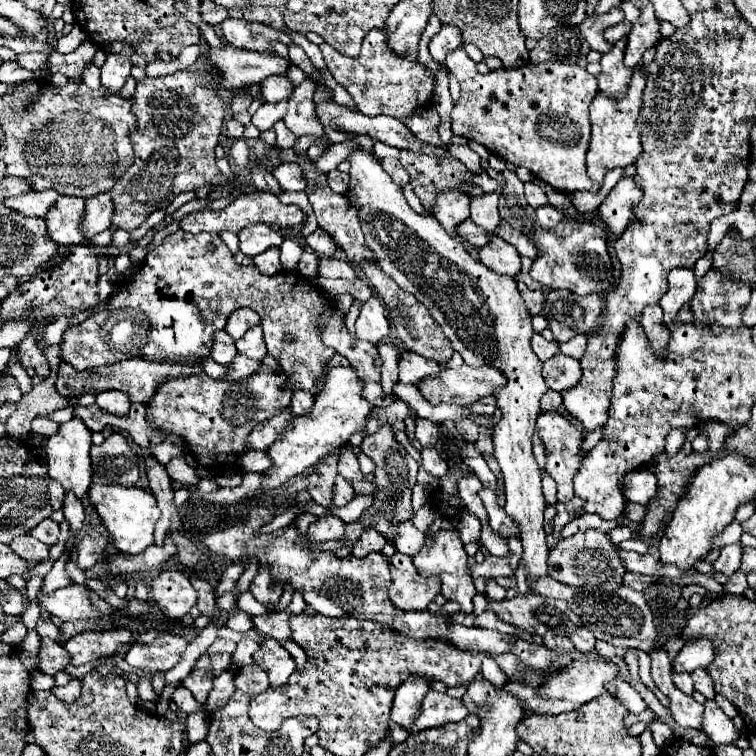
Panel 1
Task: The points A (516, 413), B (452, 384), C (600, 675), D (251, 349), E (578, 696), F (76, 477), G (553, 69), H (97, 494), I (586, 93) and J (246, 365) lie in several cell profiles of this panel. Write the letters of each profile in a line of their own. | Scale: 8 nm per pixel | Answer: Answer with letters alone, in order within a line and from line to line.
A
B
C E
D
F
G I
H
J

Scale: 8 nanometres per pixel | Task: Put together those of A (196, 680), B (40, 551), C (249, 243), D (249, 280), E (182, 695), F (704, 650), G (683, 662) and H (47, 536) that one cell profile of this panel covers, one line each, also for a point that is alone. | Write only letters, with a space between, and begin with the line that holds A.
A
B
C
D
E
F G
H

